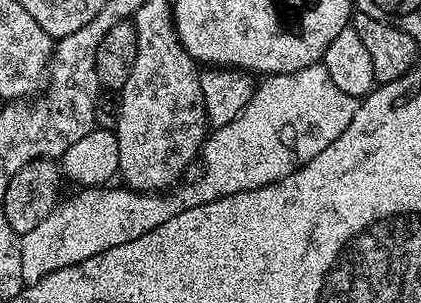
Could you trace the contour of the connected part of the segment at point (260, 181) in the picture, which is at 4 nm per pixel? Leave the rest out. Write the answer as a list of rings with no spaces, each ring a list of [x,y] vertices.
[[[320,63],[310,65],[306,69],[298,69],[294,73],[267,76],[257,86],[242,114],[230,125],[217,127],[207,136],[198,156],[200,172],[197,173],[196,179],[189,178],[181,182],[171,193],[134,191],[123,185],[86,187],[77,190],[77,195],[72,195],[69,199],[67,196],[57,203],[50,217],[46,217],[46,221],[40,222],[21,238],[22,277],[25,284],[37,283],[42,277],[58,269],[78,265],[78,261],[86,261],[86,257],[106,253],[106,249],[126,245],[126,241],[134,241],[134,237],[142,237],[142,233],[150,233],[150,229],[158,229],[158,225],[170,221],[170,217],[194,205],[206,205],[210,201],[218,201],[234,193],[258,189],[262,185],[270,185],[294,173],[302,165],[314,161],[314,157],[318,157],[318,153],[322,153],[326,145],[342,137],[346,125],[350,125],[354,117],[357,106],[357,96],[342,93],[342,89],[334,85],[330,73]]]

